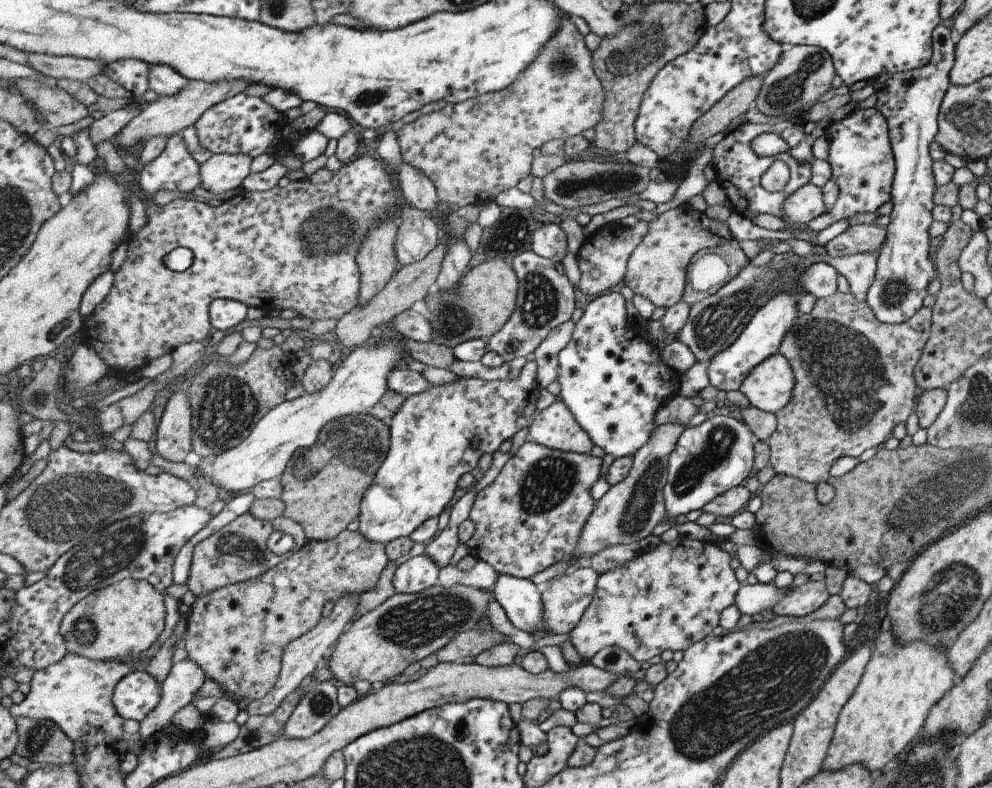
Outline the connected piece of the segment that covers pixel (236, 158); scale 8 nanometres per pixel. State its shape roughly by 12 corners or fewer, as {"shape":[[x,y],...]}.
{"shape":[[212,155],[200,166],[201,192],[241,188],[253,157]]}

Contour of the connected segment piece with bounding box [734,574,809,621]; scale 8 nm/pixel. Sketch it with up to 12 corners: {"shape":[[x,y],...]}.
{"shape":[[797,574],[781,589],[745,582],[735,592],[735,608],[757,621],[789,589],[806,583]]}

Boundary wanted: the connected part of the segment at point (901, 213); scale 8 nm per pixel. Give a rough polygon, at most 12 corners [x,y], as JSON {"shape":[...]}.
{"shape":[[951,31],[916,69],[868,82],[894,156],[889,223],[864,301],[882,323],[936,278],[928,146],[950,85]]}

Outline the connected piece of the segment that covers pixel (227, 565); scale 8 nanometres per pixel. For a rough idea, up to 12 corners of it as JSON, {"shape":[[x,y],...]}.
{"shape":[[249,512],[195,547],[188,580],[199,597],[255,579],[291,554],[267,540],[306,538],[287,517]]}

